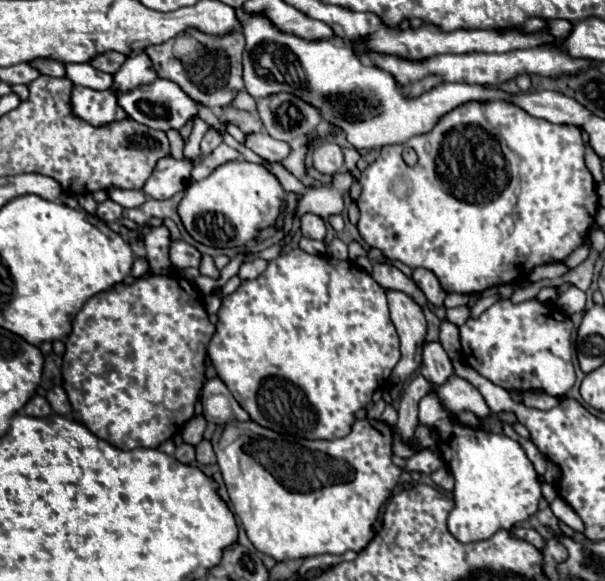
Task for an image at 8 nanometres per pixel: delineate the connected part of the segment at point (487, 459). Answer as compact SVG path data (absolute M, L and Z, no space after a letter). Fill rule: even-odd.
M428 392L420 404L418 404L418 420L420 424L434 428L438 434L438 450L444 458L446 464L450 464L450 472L456 478L456 486L454 486L454 510L450 512L448 518L448 528L454 534L456 540L460 542L478 542L478 540L486 540L490 538L494 532L506 528L510 530L516 522L528 520L530 516L536 514L538 510L538 502L542 498L540 492L540 484L538 484L538 476L536 470L532 466L532 462L528 460L526 452L522 450L522 446L514 440L510 440L504 434L492 434L486 432L482 428L470 428L470 426L460 426L454 416L450 416L450 412L442 406L440 398L436 392Z

